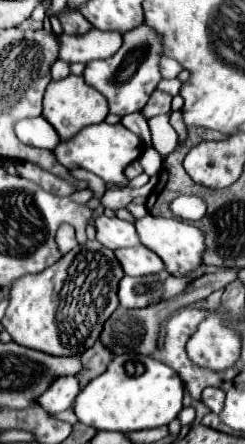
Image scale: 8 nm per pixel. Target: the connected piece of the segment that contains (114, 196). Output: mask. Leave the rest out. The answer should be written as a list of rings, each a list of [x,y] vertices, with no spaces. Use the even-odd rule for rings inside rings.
[[[151,177],[147,185],[139,187],[139,189],[129,189],[129,187],[123,187],[123,189],[111,189],[111,191],[105,191],[103,195],[103,207],[107,209],[121,209],[121,207],[127,207],[135,197],[147,197],[153,187],[157,185],[157,177]]]

